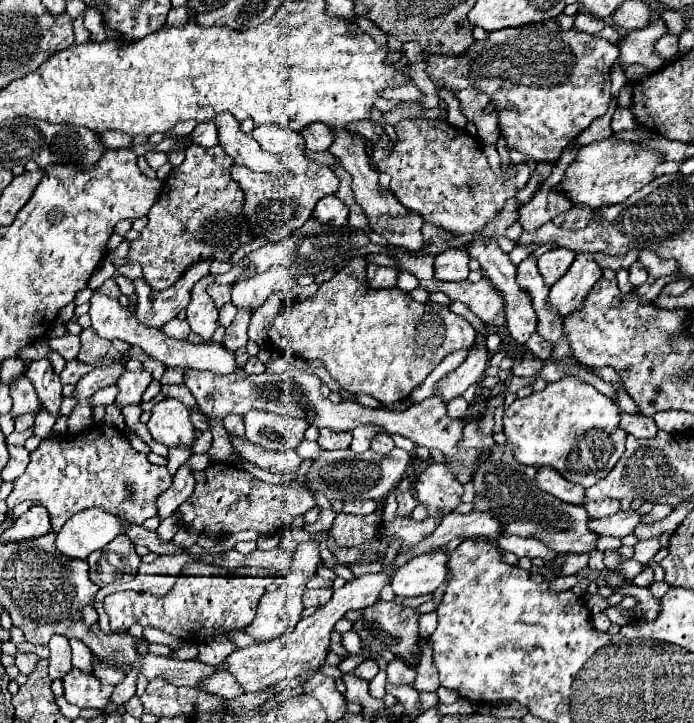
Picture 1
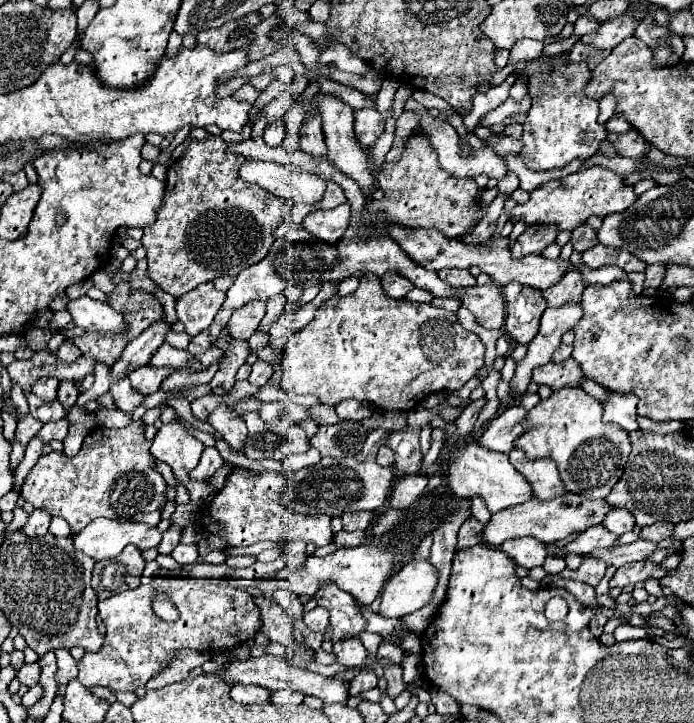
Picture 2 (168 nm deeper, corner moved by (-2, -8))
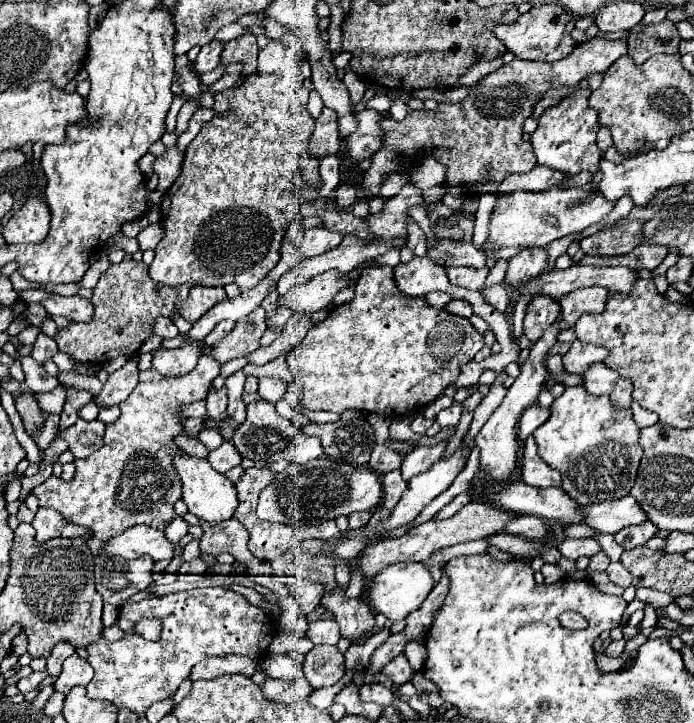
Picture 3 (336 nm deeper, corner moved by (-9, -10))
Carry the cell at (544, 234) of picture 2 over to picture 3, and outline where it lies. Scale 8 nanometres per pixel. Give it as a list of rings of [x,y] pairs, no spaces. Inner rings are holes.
[[[526,248],[518,256],[508,260],[506,284],[518,292],[522,284],[540,276],[544,268],[546,268],[546,250],[544,248]]]

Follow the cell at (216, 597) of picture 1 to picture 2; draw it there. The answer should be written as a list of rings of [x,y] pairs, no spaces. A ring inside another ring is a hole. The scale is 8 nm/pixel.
[[[153,577],[151,584],[115,594],[99,604],[99,616],[107,626],[105,644],[99,652],[87,652],[79,666],[77,680],[91,686],[133,692],[161,670],[161,664],[179,648],[215,652],[247,642],[263,626],[253,594],[217,580]],[[153,592],[167,592],[179,610],[177,622],[165,622],[151,610]]]

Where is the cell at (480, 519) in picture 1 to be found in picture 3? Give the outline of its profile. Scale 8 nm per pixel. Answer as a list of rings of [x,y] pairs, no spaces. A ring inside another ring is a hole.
[[[624,496],[622,500],[606,500],[592,506],[582,506],[586,514],[586,524],[596,532],[616,534],[626,526],[636,526],[646,522],[646,512],[634,502],[632,496]]]

